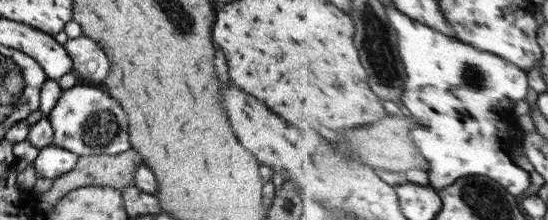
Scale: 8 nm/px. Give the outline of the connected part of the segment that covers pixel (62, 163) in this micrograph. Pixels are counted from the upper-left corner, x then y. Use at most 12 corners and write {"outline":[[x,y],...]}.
{"outline":[[53,145],[31,163],[38,177],[58,178],[78,156]]}

